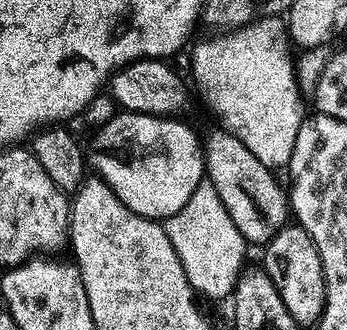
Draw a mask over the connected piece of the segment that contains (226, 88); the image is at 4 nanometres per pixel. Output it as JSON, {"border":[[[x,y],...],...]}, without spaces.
{"border":[[[260,16],[256,18],[248,25],[243,27],[234,28],[222,33],[217,33],[217,36],[205,39],[199,42],[193,49],[193,57],[191,59],[191,67],[193,69],[193,77],[195,83],[209,105],[210,109],[219,117],[220,123],[224,130],[232,131],[237,135],[244,144],[251,147],[252,152],[257,157],[261,155],[273,155],[273,143],[277,143],[277,147],[281,147],[281,131],[285,131],[285,158],[277,159],[277,169],[288,166],[290,155],[294,149],[295,137],[298,135],[298,129],[303,122],[303,114],[299,111],[299,103],[301,104],[301,96],[298,91],[298,80],[296,78],[296,66],[293,60],[293,54],[291,55],[288,46],[290,47],[291,40],[288,36],[288,24],[280,16]]]}

